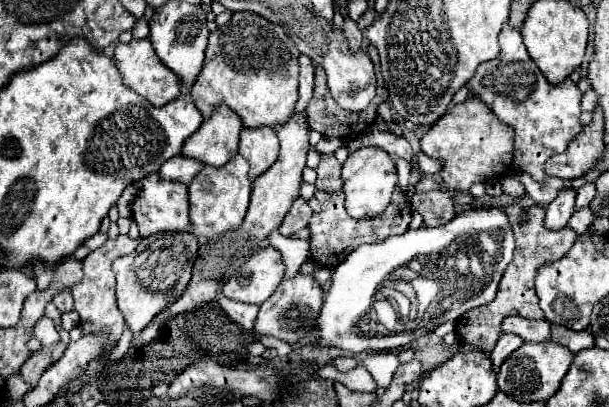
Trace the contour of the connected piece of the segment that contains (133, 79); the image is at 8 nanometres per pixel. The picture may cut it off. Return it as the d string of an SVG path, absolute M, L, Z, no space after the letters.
M131 40L129 44L117 44L115 46L115 62L119 72L123 74L123 82L125 86L129 86L133 92L137 92L139 96L143 96L145 100L149 100L153 106L165 106L171 100L175 100L181 94L181 78L171 72L165 64L161 64L159 56L155 54L151 42L145 40Z

